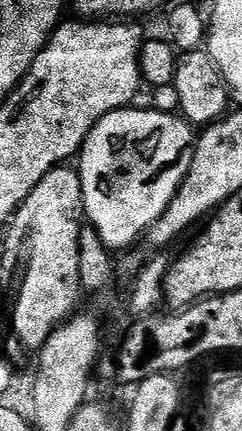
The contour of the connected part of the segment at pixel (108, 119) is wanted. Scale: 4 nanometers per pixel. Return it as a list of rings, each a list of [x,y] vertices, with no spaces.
[[[174,84],[154,88],[151,95],[159,112],[128,106],[105,114],[93,126],[77,156],[86,219],[110,250],[131,248],[150,233],[173,202],[193,162],[197,136],[192,125],[167,113],[179,107]]]

